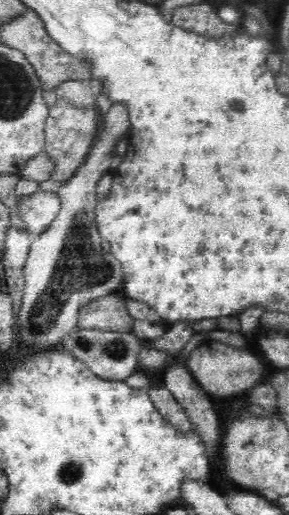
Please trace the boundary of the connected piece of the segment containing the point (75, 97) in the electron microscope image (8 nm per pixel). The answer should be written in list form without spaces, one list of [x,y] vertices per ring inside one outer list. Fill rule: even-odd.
[[[90,80],[90,82],[69,81],[60,88],[44,91],[45,100],[48,103],[53,103],[58,98],[65,97],[70,99],[75,106],[90,107],[91,103],[96,102],[96,98],[104,90],[104,81]]]

